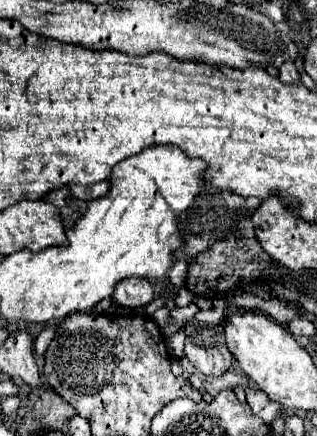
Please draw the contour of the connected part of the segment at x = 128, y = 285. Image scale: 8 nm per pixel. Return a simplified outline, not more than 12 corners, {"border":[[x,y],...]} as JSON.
{"border":[[127,278],[113,300],[127,308],[147,306],[155,290],[145,278]]}

